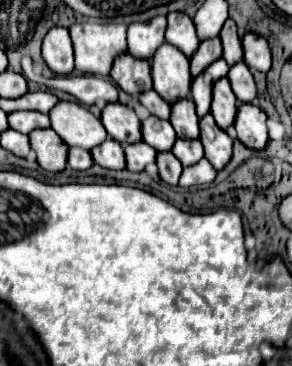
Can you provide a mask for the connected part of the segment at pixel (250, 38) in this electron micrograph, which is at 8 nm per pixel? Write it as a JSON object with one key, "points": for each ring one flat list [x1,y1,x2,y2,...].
{"points":[[250,32,242,38,242,44,244,44,244,62,254,70,268,72,272,66,272,54,266,38]]}

